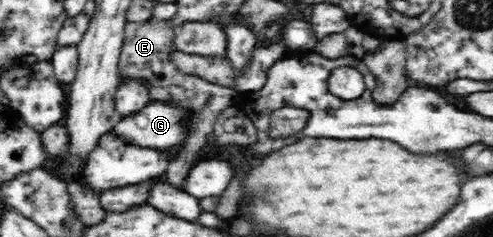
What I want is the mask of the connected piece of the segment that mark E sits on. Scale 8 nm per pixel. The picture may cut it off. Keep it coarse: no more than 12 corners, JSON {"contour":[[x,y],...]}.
{"contour":[[127,22],[120,84],[183,113],[167,182],[189,170],[236,90],[178,70],[172,22]]}

